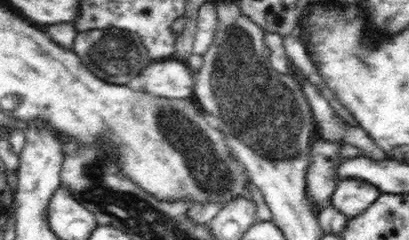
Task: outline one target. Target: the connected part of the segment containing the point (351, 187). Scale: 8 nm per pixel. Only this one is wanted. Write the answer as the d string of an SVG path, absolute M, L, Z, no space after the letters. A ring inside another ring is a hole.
M341 179L331 195L330 205L349 218L360 215L379 198L379 187L360 179Z

